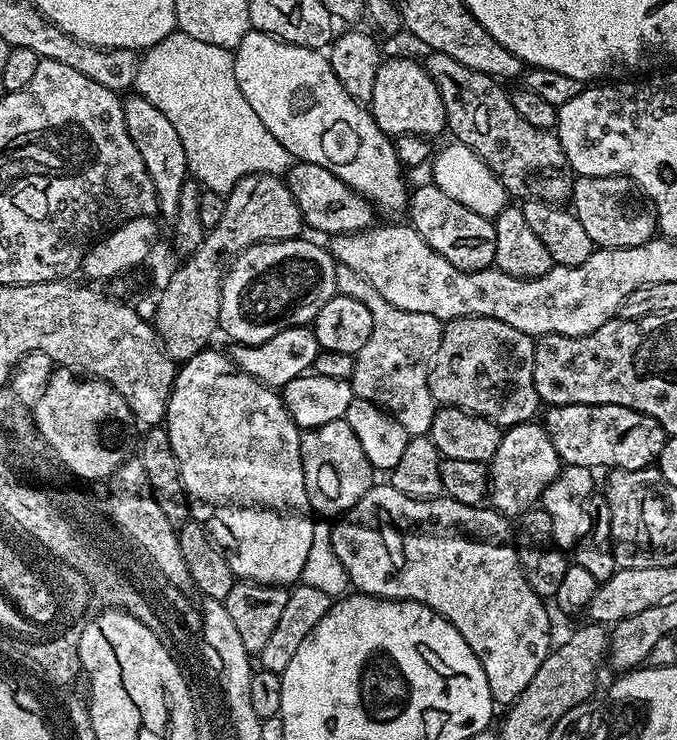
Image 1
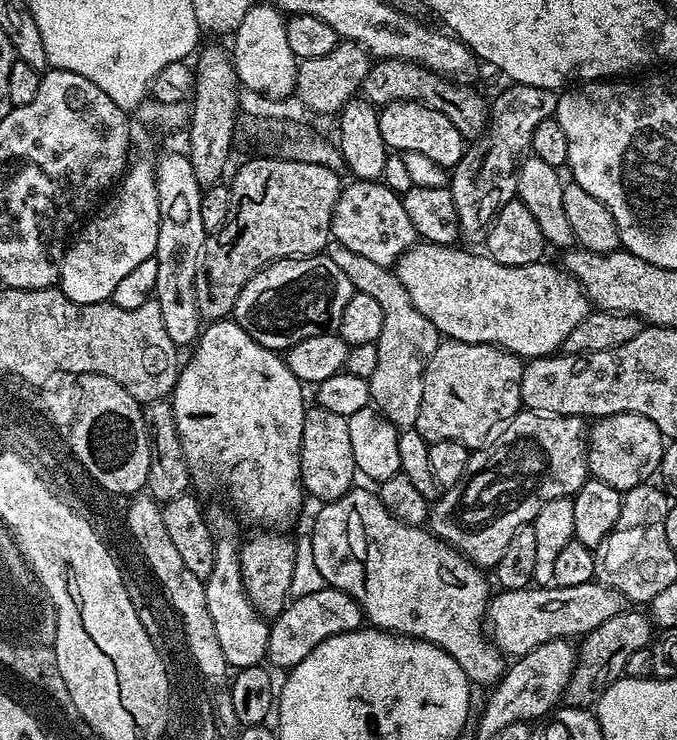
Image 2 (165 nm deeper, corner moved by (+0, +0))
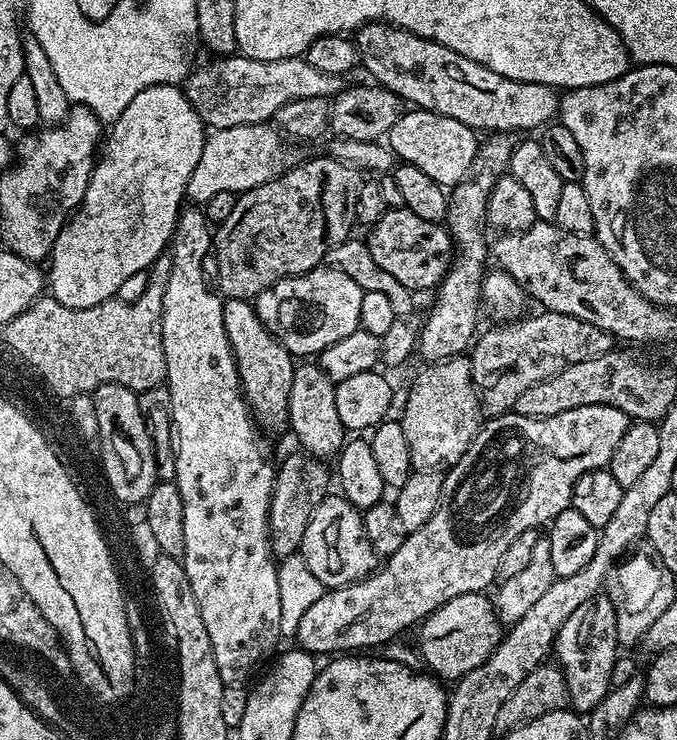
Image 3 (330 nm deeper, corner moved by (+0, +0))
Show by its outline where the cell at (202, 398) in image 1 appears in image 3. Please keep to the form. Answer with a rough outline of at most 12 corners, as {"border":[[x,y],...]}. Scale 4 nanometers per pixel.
{"border":[[224,300],[222,322],[261,429],[288,424],[294,357],[255,303]]}

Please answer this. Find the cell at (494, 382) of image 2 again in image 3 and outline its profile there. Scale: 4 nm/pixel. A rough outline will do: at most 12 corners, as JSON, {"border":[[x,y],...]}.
{"border":[[472,362],[421,367],[398,416],[416,470],[457,464],[482,427]]}

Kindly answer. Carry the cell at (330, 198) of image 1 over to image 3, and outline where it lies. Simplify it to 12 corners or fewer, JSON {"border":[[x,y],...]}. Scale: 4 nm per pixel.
{"border":[[388,208],[367,229],[374,262],[402,286],[435,289],[450,267],[443,223]]}

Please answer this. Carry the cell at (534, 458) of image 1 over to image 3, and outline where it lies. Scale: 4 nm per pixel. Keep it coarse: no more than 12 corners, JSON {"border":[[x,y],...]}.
{"border":[[605,404],[493,416],[438,510],[294,640],[356,654],[497,583],[502,554],[607,468]]}

